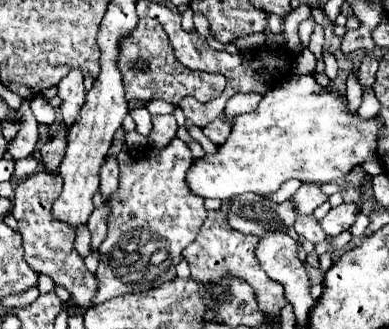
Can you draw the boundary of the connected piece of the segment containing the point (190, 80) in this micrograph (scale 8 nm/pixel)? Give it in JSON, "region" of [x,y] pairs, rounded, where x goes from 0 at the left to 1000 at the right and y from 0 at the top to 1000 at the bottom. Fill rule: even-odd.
{"region":[[[360,58],[344,106],[334,119],[314,119],[314,155],[308,155],[308,216],[324,252],[324,301],[360,301],[360,307],[391,307],[396,301],[422,301],[432,313],[458,319],[458,307],[478,289],[504,295],[509,307],[530,313],[555,295],[555,228],[550,222],[514,222],[514,216],[488,216],[468,204],[437,161],[437,125],[427,119],[427,100],[396,58]],[[350,185],[375,185],[375,216],[344,222],[344,191]]]}

